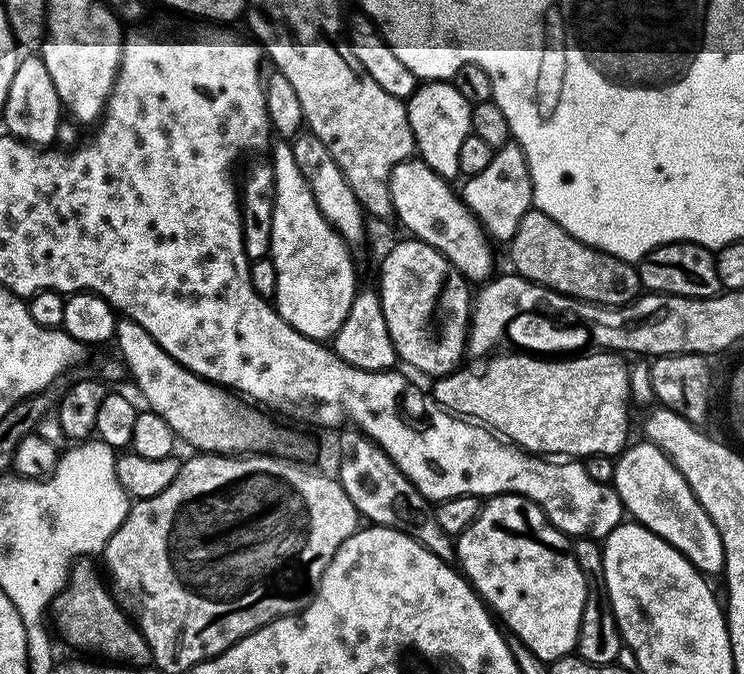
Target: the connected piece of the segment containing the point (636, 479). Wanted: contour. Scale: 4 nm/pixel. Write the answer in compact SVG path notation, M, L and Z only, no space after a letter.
M629 443L615 457L616 469L611 485L616 489L625 513L678 549L703 575L721 575L725 566L725 547L710 514L706 514L672 459L657 444L639 443Z

